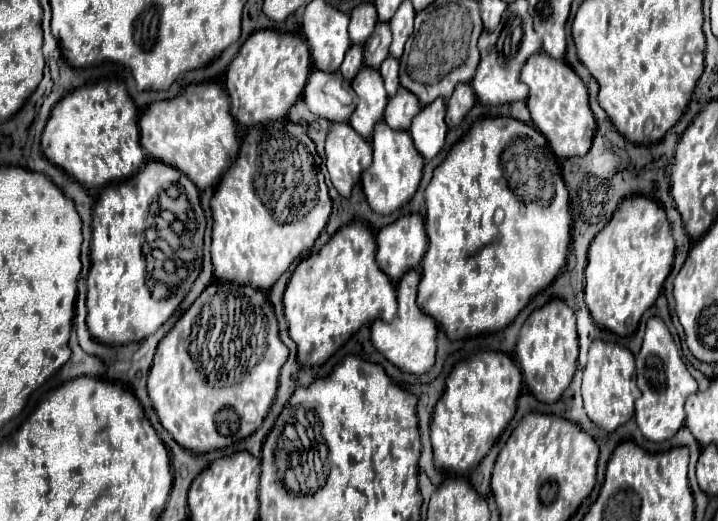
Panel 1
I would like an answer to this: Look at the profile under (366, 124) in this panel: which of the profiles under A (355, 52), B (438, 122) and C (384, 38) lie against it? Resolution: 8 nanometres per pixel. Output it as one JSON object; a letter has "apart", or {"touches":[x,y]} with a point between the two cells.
{"A":{"touches":[356,73]},"B":"apart","C":{"touches":[371,66]}}

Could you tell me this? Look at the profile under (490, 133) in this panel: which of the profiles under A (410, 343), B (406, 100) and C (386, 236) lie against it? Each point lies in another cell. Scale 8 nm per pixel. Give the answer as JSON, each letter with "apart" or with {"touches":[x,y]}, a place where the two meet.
{"A":{"touches":[419,306]},"B":"apart","C":{"touches":[427,241]}}

